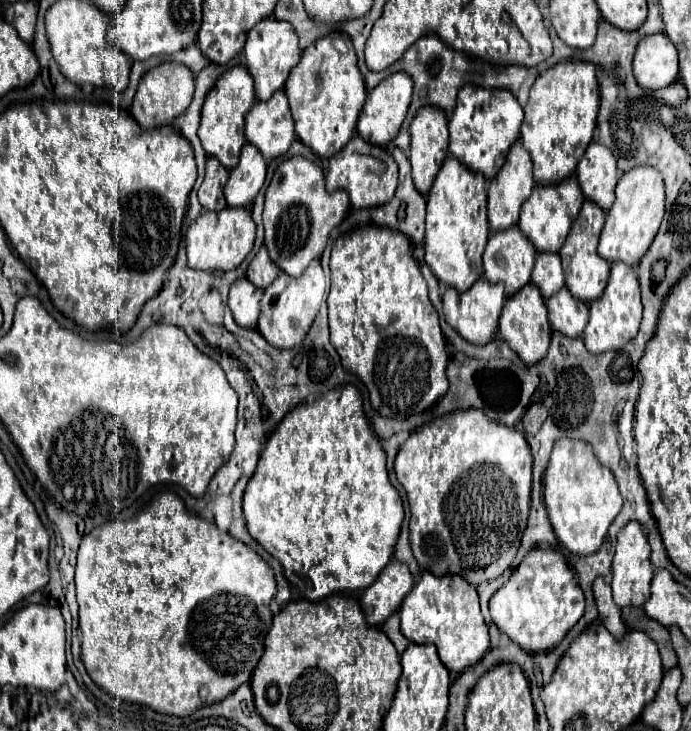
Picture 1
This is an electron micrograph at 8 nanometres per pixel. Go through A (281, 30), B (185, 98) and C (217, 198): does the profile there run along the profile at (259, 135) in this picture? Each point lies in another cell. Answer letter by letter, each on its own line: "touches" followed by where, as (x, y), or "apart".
A: touches (270, 97)
B: apart
C: apart

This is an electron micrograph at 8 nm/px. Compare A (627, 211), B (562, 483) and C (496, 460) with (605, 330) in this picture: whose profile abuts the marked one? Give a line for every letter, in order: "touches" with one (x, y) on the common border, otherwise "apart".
A: touches (623, 262)
B: apart
C: apart

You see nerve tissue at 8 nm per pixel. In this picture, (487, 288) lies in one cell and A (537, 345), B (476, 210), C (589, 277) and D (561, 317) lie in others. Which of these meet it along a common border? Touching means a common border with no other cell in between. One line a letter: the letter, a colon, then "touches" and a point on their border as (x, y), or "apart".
A: touches (499, 317)
B: touches (465, 290)
C: apart
D: apart

